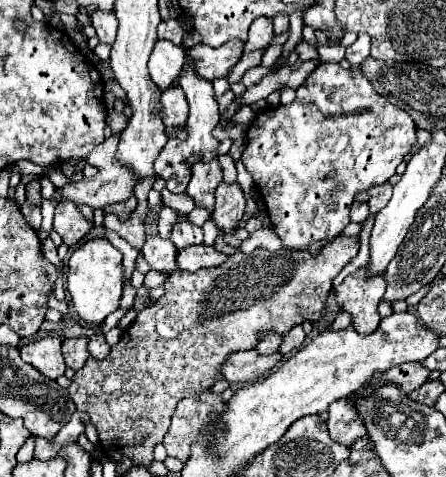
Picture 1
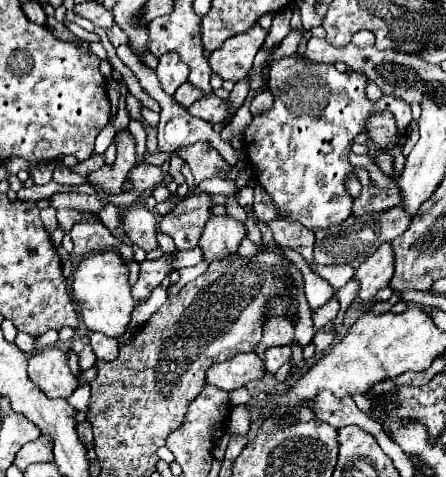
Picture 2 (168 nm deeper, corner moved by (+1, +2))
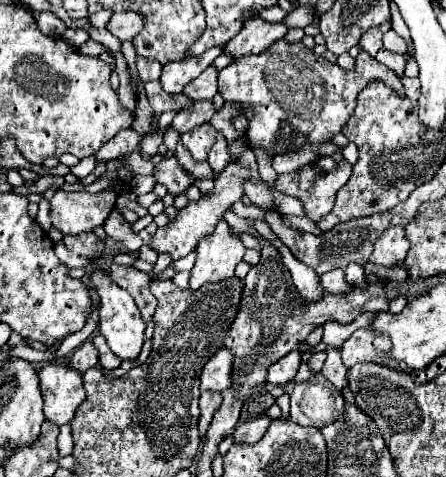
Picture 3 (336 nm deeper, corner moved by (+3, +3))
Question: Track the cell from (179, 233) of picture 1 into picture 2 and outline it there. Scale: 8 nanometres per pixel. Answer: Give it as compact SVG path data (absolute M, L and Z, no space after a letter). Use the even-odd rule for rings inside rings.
M210 194L190 196L162 218L160 230L174 238L178 250L192 250L198 246L198 236L210 216L210 206Z

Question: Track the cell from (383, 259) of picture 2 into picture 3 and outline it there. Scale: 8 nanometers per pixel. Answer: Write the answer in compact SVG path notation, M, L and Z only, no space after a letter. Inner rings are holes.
M390 227L374 243L374 253L370 261L376 265L390 267L406 259L406 253L408 253L408 239L404 235L404 227Z

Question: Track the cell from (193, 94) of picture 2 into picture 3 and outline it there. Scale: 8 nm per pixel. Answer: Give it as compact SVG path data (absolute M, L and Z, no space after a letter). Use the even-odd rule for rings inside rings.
M208 67L204 73L200 73L200 77L196 77L194 81L190 81L184 89L184 95L188 95L192 101L198 99L212 99L218 93L218 85L216 85L216 77L218 71L216 67Z

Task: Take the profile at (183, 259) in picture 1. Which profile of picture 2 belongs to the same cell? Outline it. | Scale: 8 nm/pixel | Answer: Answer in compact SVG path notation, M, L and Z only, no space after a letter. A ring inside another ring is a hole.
M170 252L170 254L162 254L160 258L156 260L144 260L140 264L140 276L136 280L136 284L132 286L132 296L134 298L140 298L140 300L146 300L150 296L150 292L162 284L162 280L174 272L174 254L176 252Z

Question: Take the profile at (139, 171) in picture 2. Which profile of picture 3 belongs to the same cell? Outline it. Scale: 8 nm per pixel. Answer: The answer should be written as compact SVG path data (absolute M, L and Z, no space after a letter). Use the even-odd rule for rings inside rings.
M168 157L168 159L164 159L160 165L156 165L154 177L156 177L158 183L162 183L162 185L168 187L168 191L172 193L172 197L178 197L178 195L186 193L188 187L194 183L192 175L186 173L186 171L178 165L176 157Z

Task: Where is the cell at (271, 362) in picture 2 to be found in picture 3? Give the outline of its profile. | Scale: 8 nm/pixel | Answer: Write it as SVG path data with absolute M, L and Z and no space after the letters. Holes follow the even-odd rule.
M298 349L290 351L288 355L284 355L284 359L276 361L268 369L268 383L272 383L272 385L284 385L284 383L294 381L300 363L302 363L302 353Z

